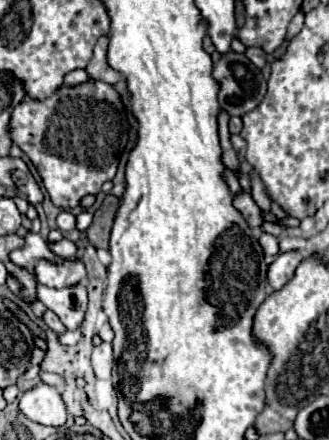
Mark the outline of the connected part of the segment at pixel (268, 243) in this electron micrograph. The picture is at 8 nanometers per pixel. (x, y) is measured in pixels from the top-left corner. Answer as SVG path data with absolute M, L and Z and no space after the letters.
M262 233L262 237L260 237L260 245L262 245L262 249L264 249L264 253L266 253L268 257L278 255L278 239L276 239L274 235Z

